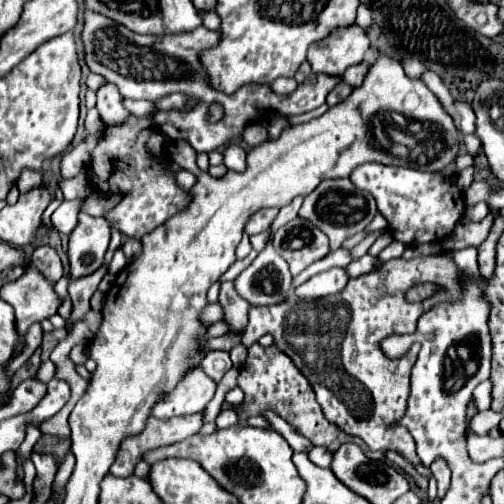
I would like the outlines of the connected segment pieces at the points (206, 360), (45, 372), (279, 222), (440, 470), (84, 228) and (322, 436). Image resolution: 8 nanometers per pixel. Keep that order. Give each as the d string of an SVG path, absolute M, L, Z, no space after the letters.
M212 350L207 352L202 359L202 369L214 379L214 381L220 381L222 375L232 367L232 361L230 355L226 351Z
M48 359L48 361L44 361L44 363L40 365L38 373L36 373L36 377L38 377L40 381L44 381L44 383L48 383L54 375L56 375L56 365L54 365L50 359Z
M296 197L290 205L286 205L286 207L282 207L280 209L280 213L278 213L278 217L274 219L274 223L272 223L272 233L278 229L278 227L282 227L286 221L290 221L290 219L296 219L298 217L298 209L300 209L300 205L302 205L302 197Z
M436 459L436 463L432 465L432 475L434 475L434 479L436 479L437 495L440 499L444 499L444 495L446 495L446 491L448 491L448 487L450 487L450 483L448 483L448 479L450 479L450 469L444 459Z
M80 213L76 229L70 233L68 243L68 265L70 277L90 275L102 267L104 253L110 241L110 223L104 217Z
M254 343L252 347L248 347L246 367L240 367L238 387L244 391L244 403L236 407L242 421L246 421L250 415L258 415L264 409L272 409L276 415L294 425L304 437L308 437L312 445L324 445L326 449L336 451L346 441L358 441L356 437L350 437L348 433L340 431L334 423L326 421L312 385L308 383L308 379L304 379L300 369L288 359L288 355L284 355L284 351L280 351L276 345L262 347Z

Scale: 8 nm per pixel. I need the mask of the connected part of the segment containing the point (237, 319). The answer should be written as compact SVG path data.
M222 283L220 285L218 303L224 309L222 321L228 325L228 331L230 333L242 333L246 329L246 325L248 325L250 303L246 303L242 297L238 297L232 283Z

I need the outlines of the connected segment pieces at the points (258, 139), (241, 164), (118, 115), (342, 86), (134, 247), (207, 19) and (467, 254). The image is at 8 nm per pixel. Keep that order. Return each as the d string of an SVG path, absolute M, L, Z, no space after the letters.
M248 125L246 131L244 131L244 141L246 141L250 147L260 145L260 143L264 143L264 141L268 141L268 139L270 139L268 131L266 131L264 127L260 127L260 125Z
M228 145L228 147L224 147L224 151L222 151L222 155L224 155L224 165L228 167L228 169L232 169L232 171L244 171L244 167L246 167L246 151L240 147L240 145Z
M104 83L96 91L96 109L106 125L124 123L130 117L130 111L122 105L122 97L116 87L112 87L112 83Z
M338 83L334 89L332 89L332 93L328 95L328 99L326 99L326 103L330 105L330 107L334 107L334 105L338 105L340 101L344 101L348 95L350 95L350 91L352 91L352 87L348 87L348 83Z
M130 239L130 241L124 243L124 253L126 253L126 259L128 259L128 261L138 259L140 251L142 251L142 243L140 243L138 239Z
M198 11L198 15L202 17L202 25L208 27L208 29L214 29L218 31L218 25L220 25L220 19L214 11Z
M476 247L456 251L454 261L460 271L464 271L470 277L476 277L476 273L478 273L478 249Z

